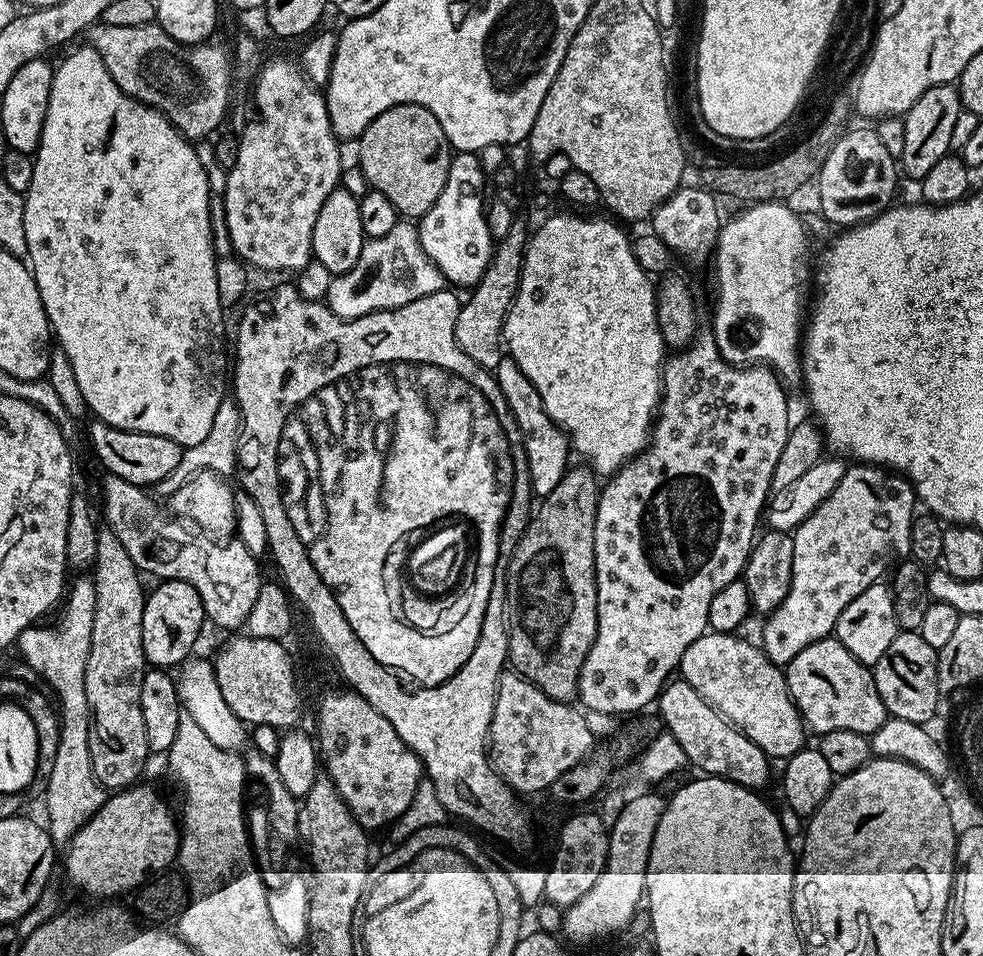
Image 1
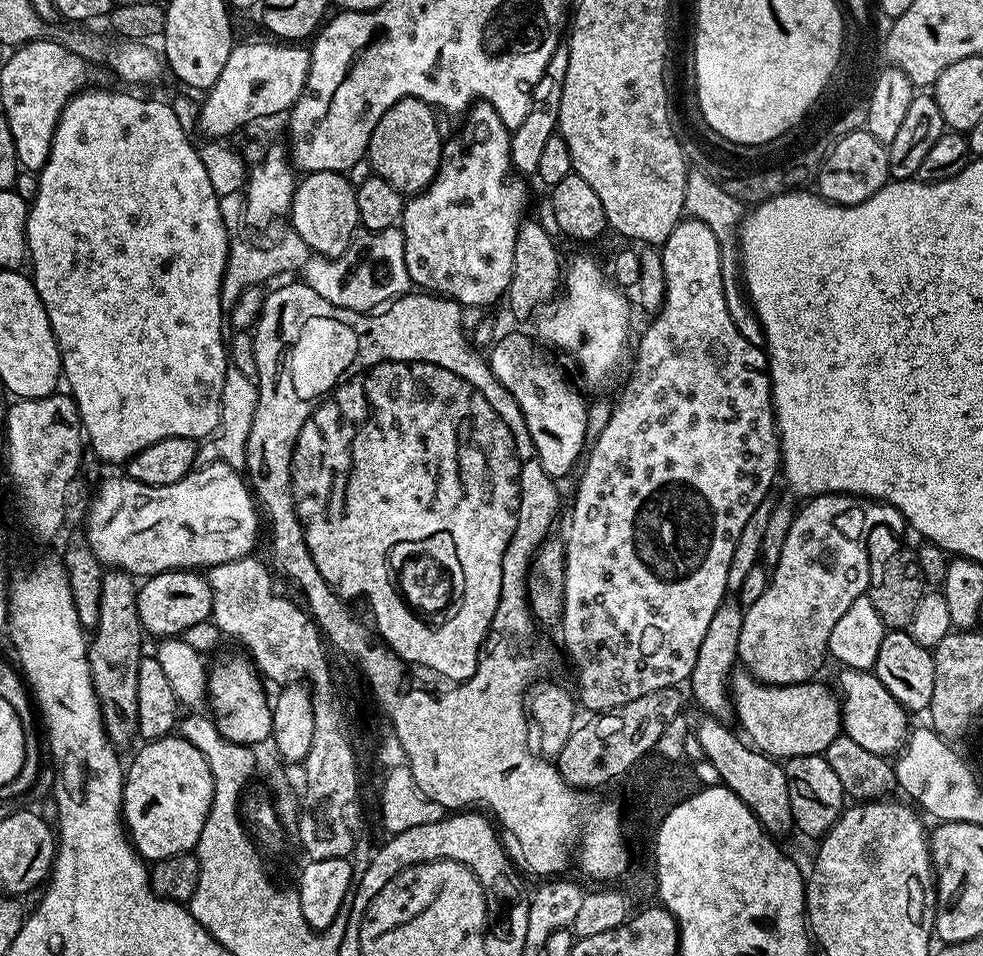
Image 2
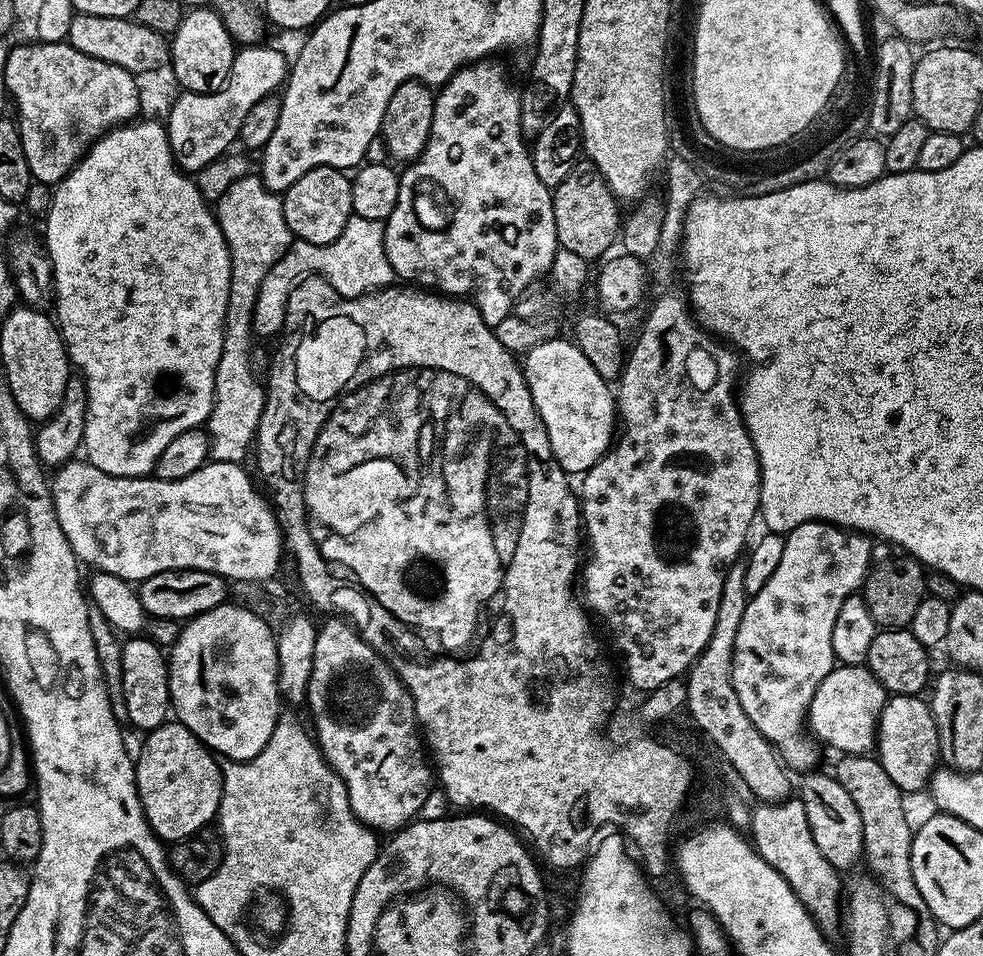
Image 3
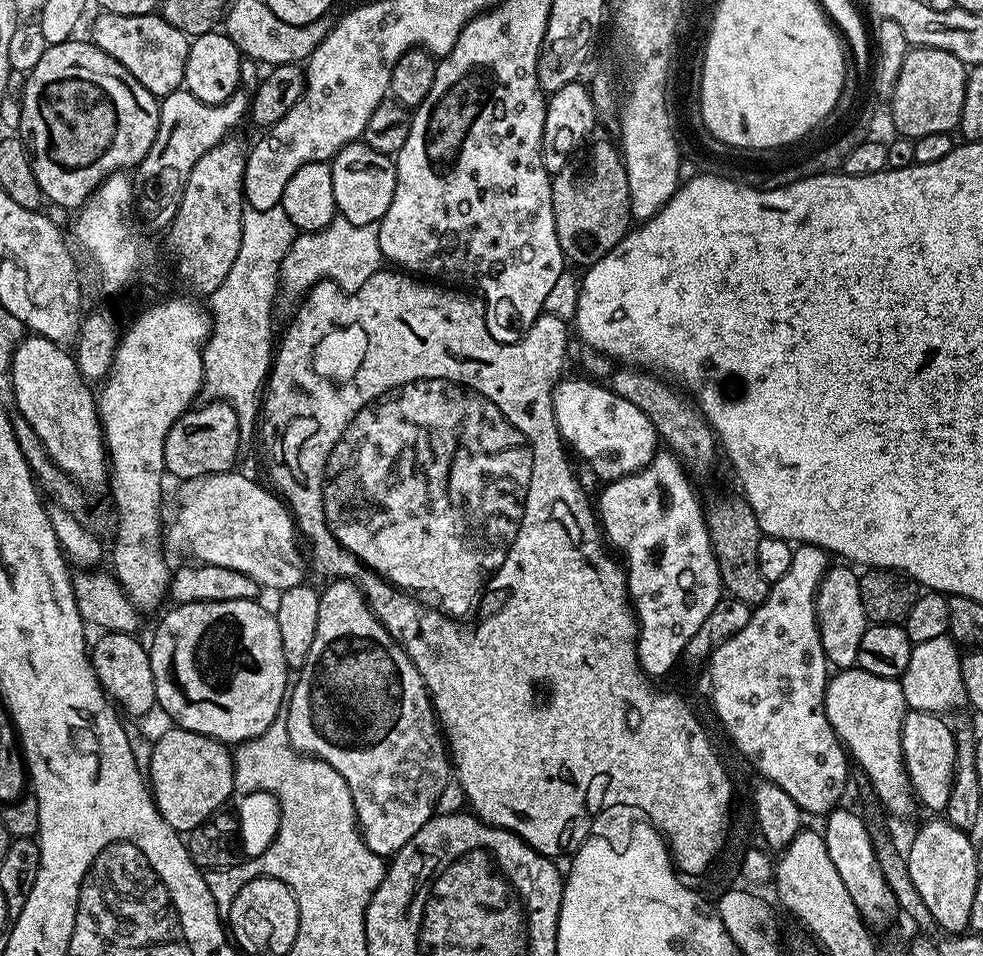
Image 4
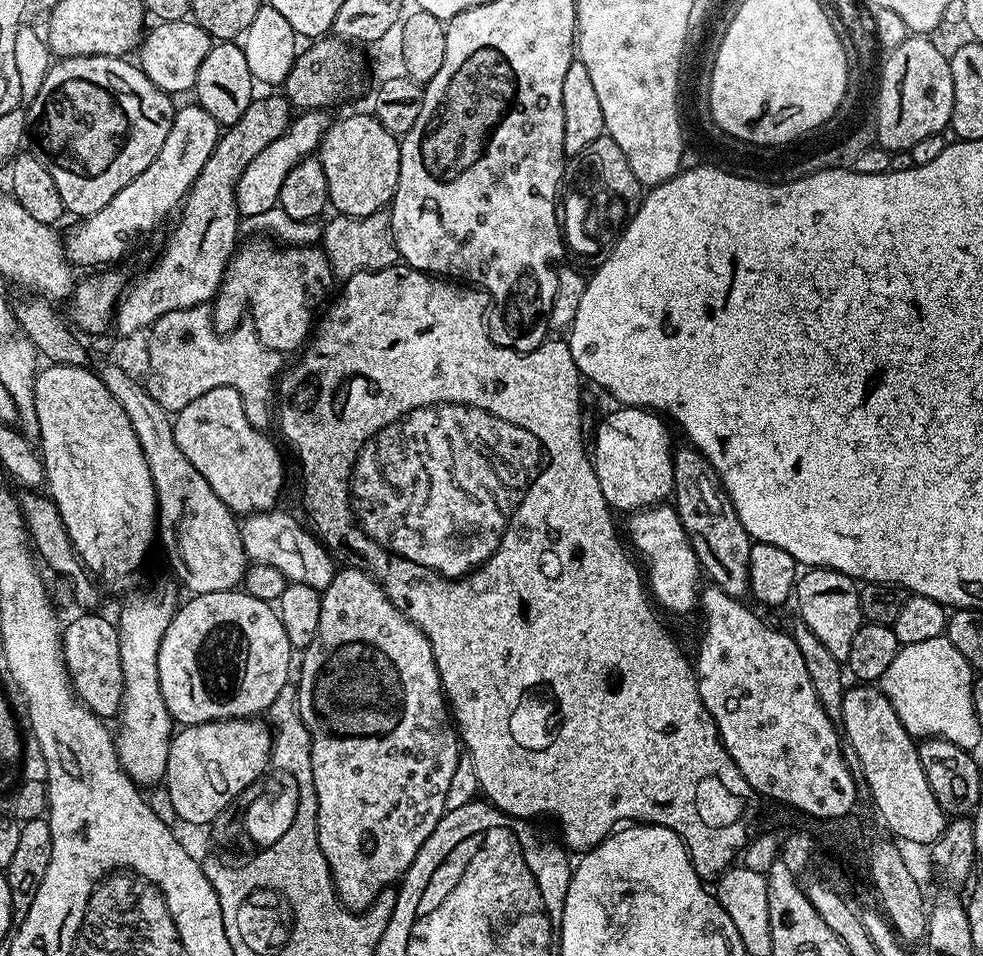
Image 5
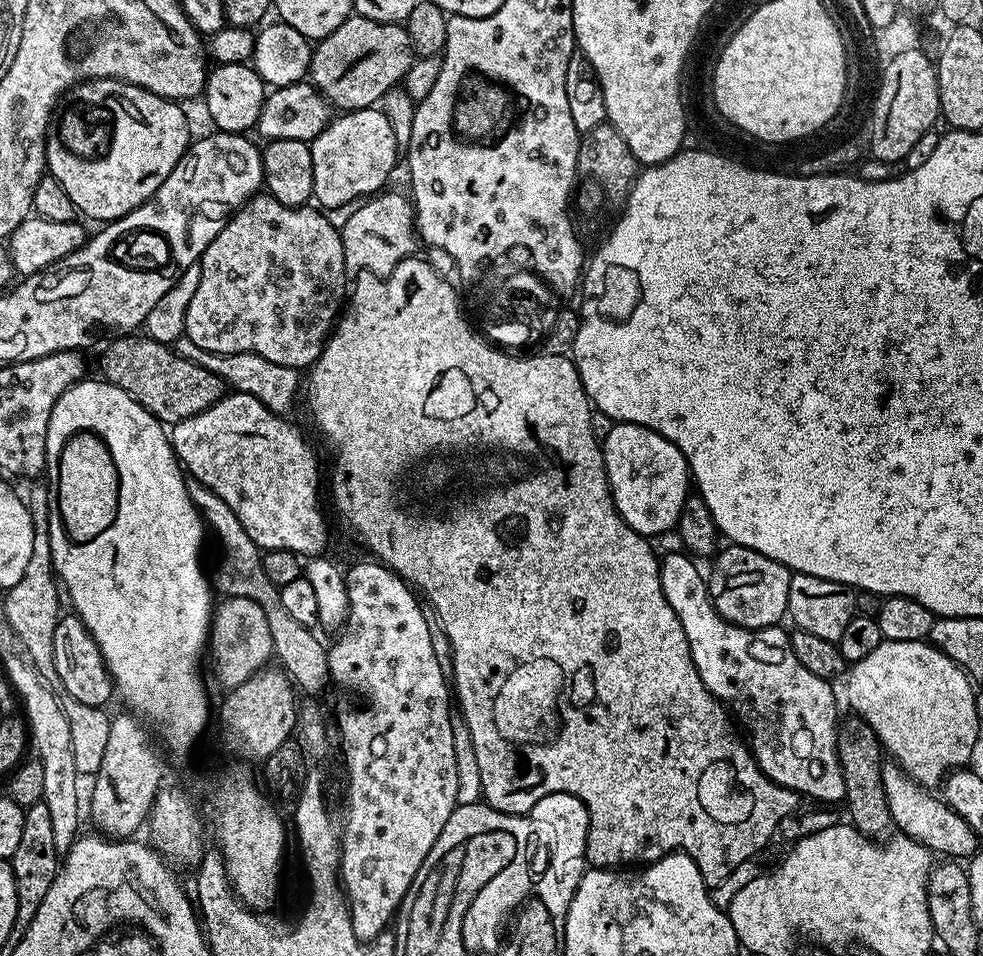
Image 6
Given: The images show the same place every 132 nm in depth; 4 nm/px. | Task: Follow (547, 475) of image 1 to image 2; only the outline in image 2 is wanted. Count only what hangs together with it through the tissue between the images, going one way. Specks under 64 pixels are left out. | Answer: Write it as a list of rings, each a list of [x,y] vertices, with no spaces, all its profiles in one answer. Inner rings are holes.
[[[524,332],[506,333],[501,340],[499,337],[491,345],[492,353],[487,353],[486,359],[496,383],[500,384],[512,396],[513,402],[520,407],[526,422],[526,430],[530,430],[530,438],[536,447],[536,459],[542,464],[542,470],[546,470],[550,477],[561,478],[560,476],[566,475],[575,466],[576,459],[578,464],[585,455],[586,441],[589,439],[586,434],[588,404],[580,397],[579,390],[544,357],[545,349],[539,343],[532,344],[533,337],[529,336]]]

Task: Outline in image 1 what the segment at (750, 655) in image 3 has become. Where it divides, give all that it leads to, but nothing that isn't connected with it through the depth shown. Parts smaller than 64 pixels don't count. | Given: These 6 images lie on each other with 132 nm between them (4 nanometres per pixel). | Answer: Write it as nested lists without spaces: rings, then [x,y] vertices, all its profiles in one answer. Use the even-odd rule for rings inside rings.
[[[863,462],[845,467],[842,482],[834,486],[830,498],[826,498],[826,502],[822,502],[822,506],[818,506],[818,510],[814,510],[814,514],[810,514],[810,518],[806,518],[791,533],[794,542],[794,566],[790,590],[783,602],[767,613],[765,620],[768,621],[764,624],[764,633],[758,637],[770,662],[786,666],[794,658],[794,654],[806,650],[810,642],[818,642],[822,637],[835,633],[842,610],[846,610],[846,606],[850,606],[850,602],[854,602],[854,598],[858,598],[862,590],[877,583],[883,577],[880,575],[884,571],[889,571],[893,563],[892,544],[910,544],[914,517],[912,507],[917,507],[917,504],[916,492],[903,476],[889,474],[875,464]]]

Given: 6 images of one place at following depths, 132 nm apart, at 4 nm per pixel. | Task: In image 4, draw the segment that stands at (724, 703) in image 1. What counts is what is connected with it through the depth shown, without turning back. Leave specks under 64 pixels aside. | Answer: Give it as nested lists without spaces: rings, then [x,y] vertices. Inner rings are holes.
[[[859,666],[837,671],[824,691],[824,709],[836,737],[849,757],[860,763],[875,799],[893,817],[911,817],[914,797],[908,784],[906,762],[902,754],[902,722],[910,711],[899,679],[882,678]]]

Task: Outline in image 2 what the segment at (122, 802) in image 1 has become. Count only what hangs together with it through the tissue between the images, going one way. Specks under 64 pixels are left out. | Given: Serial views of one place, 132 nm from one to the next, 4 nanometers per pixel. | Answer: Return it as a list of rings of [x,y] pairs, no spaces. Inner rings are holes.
[[[173,734],[139,745],[124,777],[124,827],[132,847],[145,861],[155,862],[174,854],[192,852],[214,798],[214,778],[207,758],[184,736]]]

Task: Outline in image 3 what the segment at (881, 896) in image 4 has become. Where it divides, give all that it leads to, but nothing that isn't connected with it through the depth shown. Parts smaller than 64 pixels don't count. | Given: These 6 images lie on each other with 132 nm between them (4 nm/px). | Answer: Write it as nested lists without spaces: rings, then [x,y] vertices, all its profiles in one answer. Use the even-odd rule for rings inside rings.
[[[812,770],[798,784],[798,799],[806,810],[806,818],[810,822],[810,834],[814,834],[814,843],[818,850],[826,854],[826,862],[838,870],[852,868],[861,863],[864,854],[864,839],[862,838],[862,818],[858,818],[858,806],[854,806],[854,798],[846,794],[836,780],[835,775],[828,776],[821,770]]]

